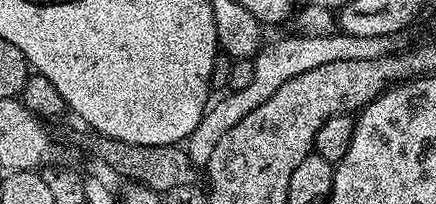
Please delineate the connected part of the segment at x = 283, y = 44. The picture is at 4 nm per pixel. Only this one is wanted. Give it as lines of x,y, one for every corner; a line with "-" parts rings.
288,33
285,39
276,39
273,43
265,42
256,58
252,60
254,78
250,81
250,85
246,85
246,89
229,90
227,94
220,97
225,97
225,99
220,99
217,103
215,100
205,111
204,119
198,121
194,133
188,135
184,148
193,166
207,166
218,141
222,141
222,137
226,137
226,133
230,133
230,129
234,129
234,125
238,125
238,121
246,117
246,113
254,113
254,109
258,109
262,101
274,97
274,93
282,89
282,85
286,85
286,81
290,81
292,77
298,77
310,69
318,69
320,65
330,65
334,61
358,61
359,59
386,57
401,50
400,41
402,41
400,35
354,37
337,33
330,37
302,37
295,33

